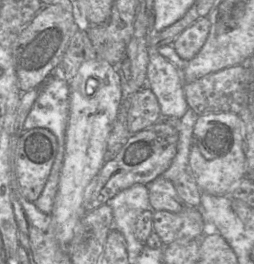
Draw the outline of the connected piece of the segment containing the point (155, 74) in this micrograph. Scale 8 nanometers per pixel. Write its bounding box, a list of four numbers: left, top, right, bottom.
[146,45,189,120]

